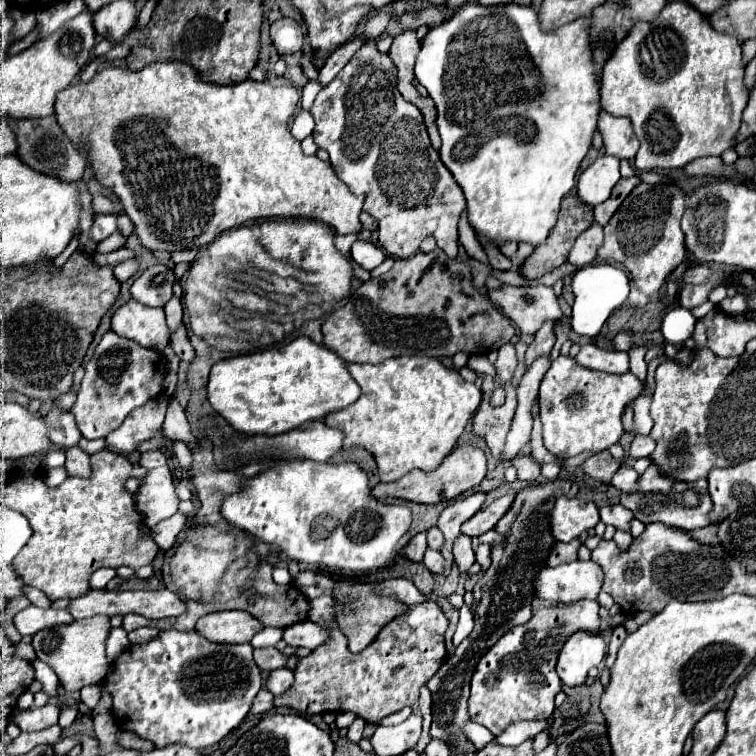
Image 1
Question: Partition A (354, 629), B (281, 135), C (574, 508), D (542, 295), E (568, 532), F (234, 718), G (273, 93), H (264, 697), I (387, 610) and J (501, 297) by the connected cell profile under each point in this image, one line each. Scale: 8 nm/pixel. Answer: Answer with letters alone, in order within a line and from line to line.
A I
B G
C E
D J
F
H

